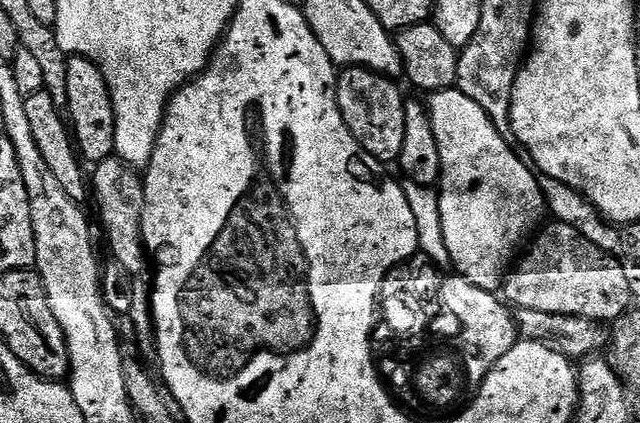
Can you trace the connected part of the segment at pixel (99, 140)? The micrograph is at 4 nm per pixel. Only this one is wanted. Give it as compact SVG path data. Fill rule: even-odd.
M69 58L67 64L67 118L76 149L86 163L96 164L114 157L115 112L103 72L90 58Z

